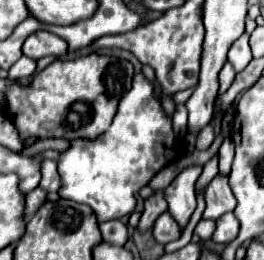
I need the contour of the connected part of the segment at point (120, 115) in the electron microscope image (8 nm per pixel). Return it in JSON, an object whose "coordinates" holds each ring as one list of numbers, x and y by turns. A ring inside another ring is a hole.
{"coordinates":[[138,72,132,88,118,104,112,126,96,140,70,140,70,148,60,152,58,174,62,186,58,194,60,198,88,204,100,222,120,220,122,216,134,212,140,188,144,188,164,166,178,160,180,150,182,148,178,146,172,130,172,118,164,114,160,98,154,92,154,84]]}

